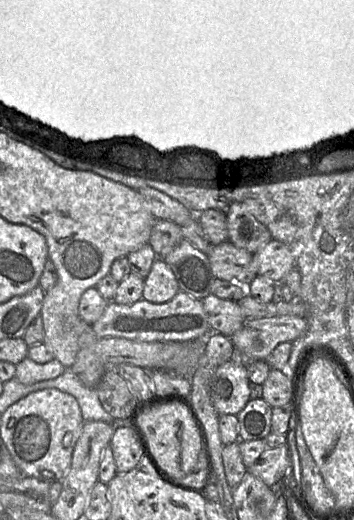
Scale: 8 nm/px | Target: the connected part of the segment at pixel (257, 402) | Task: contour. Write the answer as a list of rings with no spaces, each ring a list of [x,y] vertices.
[[[262,397],[250,399],[237,414],[239,440],[265,439],[271,432],[272,409]]]

